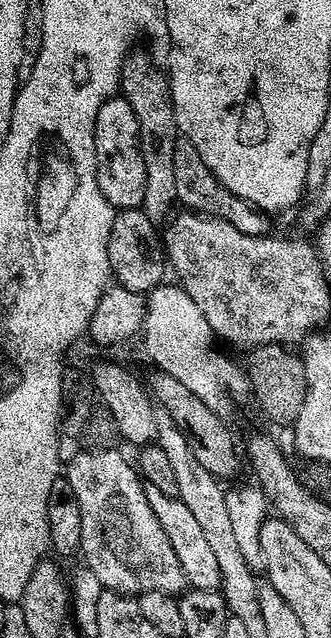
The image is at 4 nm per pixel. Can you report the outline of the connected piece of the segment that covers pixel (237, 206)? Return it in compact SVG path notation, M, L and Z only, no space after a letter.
M186 140L177 141L174 148L174 188L176 201L185 211L202 214L205 218L217 218L226 224L234 224L234 228L238 228L238 232L246 232L246 236L263 238L269 233L269 215L227 190L214 176L214 172L206 168L206 160L198 156L198 148L194 148L194 144Z

